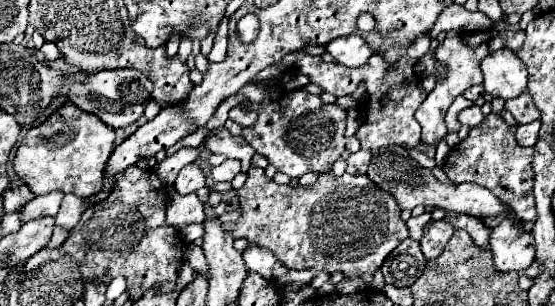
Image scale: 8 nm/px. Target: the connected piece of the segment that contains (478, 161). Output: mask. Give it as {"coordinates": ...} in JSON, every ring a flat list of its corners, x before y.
{"coordinates":[[490,114,482,122,482,126,472,128,470,134,450,150,442,168,446,170,446,176,454,184,474,182,478,186,484,186,502,204,506,204,512,216,516,216,520,222,534,222,536,206,532,194,532,186,534,186,532,158,534,158,534,150,518,146,516,142,516,124,508,126,502,120,502,116]]}

